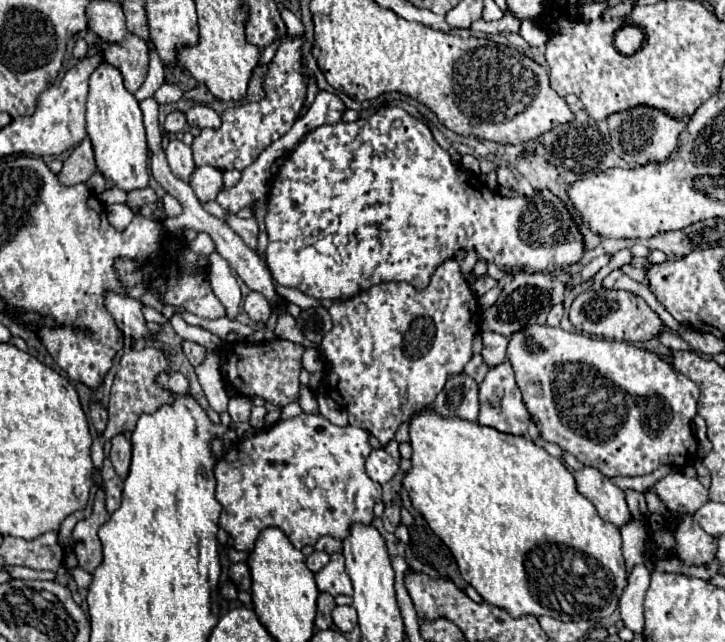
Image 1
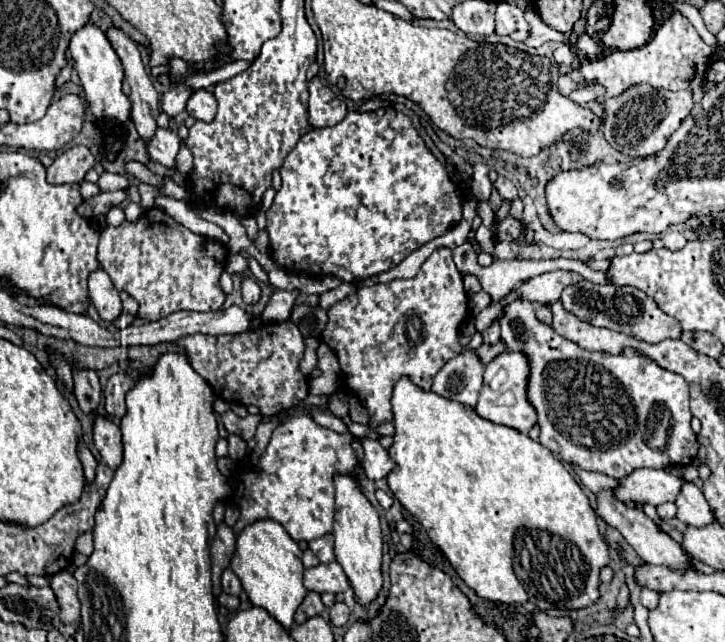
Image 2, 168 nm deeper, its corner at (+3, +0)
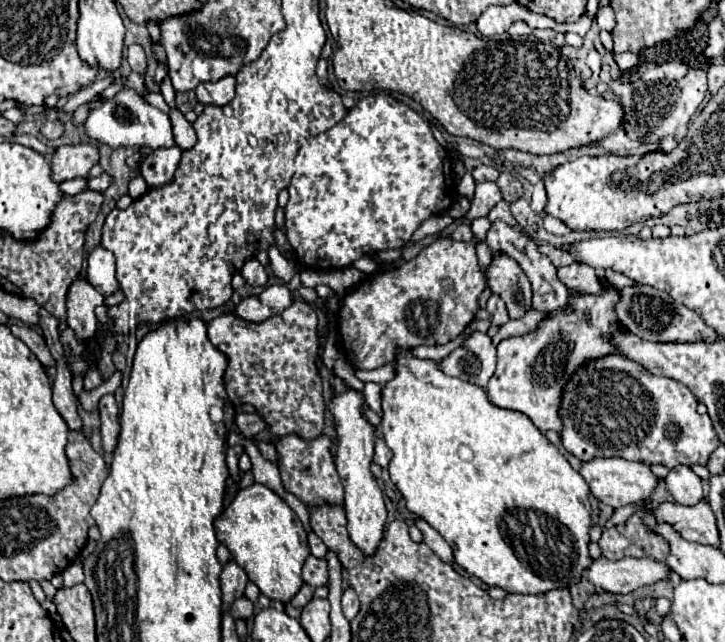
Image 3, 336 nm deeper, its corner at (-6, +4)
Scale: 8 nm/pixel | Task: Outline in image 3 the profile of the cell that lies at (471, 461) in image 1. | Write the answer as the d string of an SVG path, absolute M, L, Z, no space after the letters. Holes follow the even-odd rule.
M406 348L406 350L400 350L400 352L398 352L398 354L396 354L396 360L394 360L394 362L396 362L396 366L394 366L394 378L392 378L392 380L388 380L388 382L386 382L386 384L384 384L384 386L382 386L382 422L380 422L380 426L378 426L378 432L380 432L380 434L382 434L382 438L384 438L384 442L386 442L386 446L388 446L388 448L390 448L390 450L392 450L392 452L394 452L394 458L392 458L392 460L390 460L390 466L388 466L388 470L390 470L390 480L392 480L392 482L394 482L394 486L396 486L396 488L398 488L398 490L400 490L400 492L402 492L402 496L404 496L404 500L406 500L406 508L408 508L408 510L410 510L410 512L414 512L414 514L418 514L418 516L420 516L420 518L424 518L424 520L426 520L426 522L428 522L428 524L430 524L430 526L432 526L432 528L434 528L434 530L438 530L438 532L440 532L440 534L442 534L442 538L444 538L444 540L446 540L446 542L448 542L448 544L450 544L450 546L452 546L452 550L454 550L454 560L456 560L456 564L460 564L460 566L462 566L462 568L464 568L464 570L466 570L466 572L470 572L470 574L474 574L474 576L478 576L478 578L480 578L480 580L482 580L482 582L486 582L486 584L488 584L488 586L500 586L500 588L504 588L504 590L506 590L506 592L518 592L518 594L540 594L540 592L548 592L548 590L554 590L554 588L564 588L564 586L572 586L572 584L576 584L576 582L580 582L580 578L582 578L582 570L584 570L584 568L588 568L588 566L590 566L590 560L592 560L592 558L590 558L590 556L588 556L588 542L590 542L590 536L588 536L588 530L590 530L590 524L592 524L592 520L590 520L590 512L592 512L592 510L590 510L590 502L588 502L588 494L590 494L590 490L588 490L588 484L586 484L586 482L584 482L584 480L582 480L582 476L580 476L580 474L578 474L578 472L576 472L576 470L574 470L574 468L572 468L572 466L570 466L570 464L568 464L568 460L566 460L566 458L564 458L564 456L562 456L562 454L560 454L560 452L558 452L558 448L556 448L556 446L554 446L554 444L550 444L550 442L548 442L548 440L546 440L546 436L544 436L544 434L542 434L542 432L540 432L540 430L538 430L538 428L536 428L536 426L534 426L534 424L532 424L532 420L530 420L530 418L528 418L528 416L526 416L526 414L522 414L522 412L516 412L516 410L504 410L504 408L498 408L498 406L494 406L494 404L492 404L492 402L490 402L490 400L488 400L488 394L486 394L486 390L484 390L484 388L480 388L480 386L476 386L476 384L470 384L470 382L464 382L464 380L460 380L460 378L452 378L452 376L446 376L446 374L444 374L444 372L442 372L442 370L440 370L440 368L438 368L438 364L436 364L436 362L434 362L434 360L424 360L424 358L416 358L416 356L412 356L412 350L408 350L408 348ZM484 464L492 464L492 466L490 466L490 468L492 468L492 478L488 478L488 482L486 482L486 484L482 484L482 482L480 482L480 472L482 472L482 468L488 468L488 466L484 466ZM460 490L474 490L474 492L472 492L472 494L470 494L470 496L472 496L472 498L462 498L462 492L460 492ZM480 490L494 490L494 492L492 492L492 494L490 494L490 496L488 496L488 502L486 502L486 500L484 500L484 502L482 502L482 498L480 498Z

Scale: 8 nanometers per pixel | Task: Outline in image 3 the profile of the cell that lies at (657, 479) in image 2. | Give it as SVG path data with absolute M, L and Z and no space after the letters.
M592 458L588 462L580 464L580 474L588 482L590 492L604 504L616 508L622 508L632 502L648 500L652 490L656 488L658 478L650 472L650 466L642 462L630 462L624 458Z

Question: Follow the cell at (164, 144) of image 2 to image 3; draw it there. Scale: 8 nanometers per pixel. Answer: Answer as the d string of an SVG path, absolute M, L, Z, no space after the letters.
M124 88L114 98L104 100L100 108L90 110L84 126L86 126L86 134L92 140L98 140L110 148L150 146L152 150L156 150L156 148L174 146L174 134L172 134L170 118L164 112L160 112L158 108L150 106L144 100L144 96L138 94L134 88Z

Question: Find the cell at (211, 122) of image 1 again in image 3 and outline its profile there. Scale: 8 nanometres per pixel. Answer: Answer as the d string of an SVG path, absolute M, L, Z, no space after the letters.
M224 76L222 80L216 80L216 82L198 84L196 86L196 96L202 104L224 106L234 98L234 88L236 88L236 78L234 76Z

